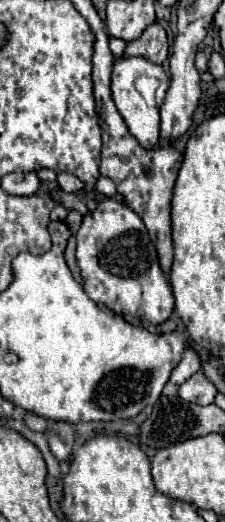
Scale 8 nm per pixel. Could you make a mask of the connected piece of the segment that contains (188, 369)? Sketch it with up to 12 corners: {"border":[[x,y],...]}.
{"border":[[193,348],[185,350],[183,360],[173,370],[169,382],[183,384],[201,368]]}

